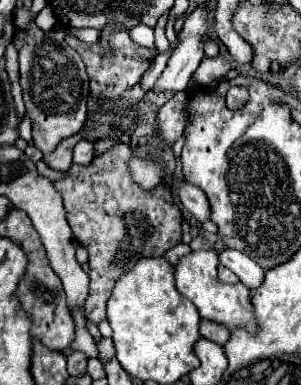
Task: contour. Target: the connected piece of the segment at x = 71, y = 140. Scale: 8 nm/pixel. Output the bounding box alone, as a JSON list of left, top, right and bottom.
[43,132,83,172]

